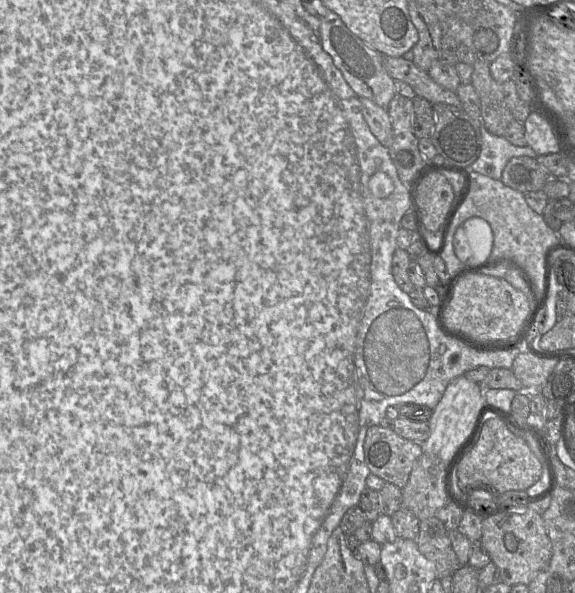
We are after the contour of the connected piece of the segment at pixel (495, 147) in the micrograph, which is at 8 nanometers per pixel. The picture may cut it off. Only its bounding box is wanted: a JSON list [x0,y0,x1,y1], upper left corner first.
[469,125,537,179]

